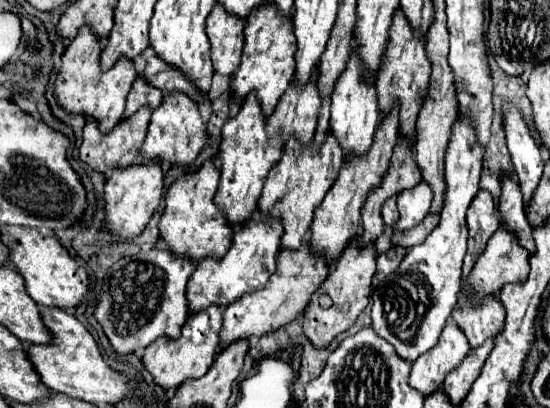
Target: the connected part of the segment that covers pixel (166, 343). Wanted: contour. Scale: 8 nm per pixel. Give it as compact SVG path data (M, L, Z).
M209 306L207 310L209 316L209 324L213 330L211 332L197 332L193 326L185 324L181 328L181 336L179 338L157 338L155 342L151 342L151 346L145 348L143 354L143 364L145 368L153 374L155 382L163 388L177 388L181 382L185 382L187 378L201 378L213 364L217 352L219 352L219 330L221 330L221 322L223 322L223 308L221 306Z

